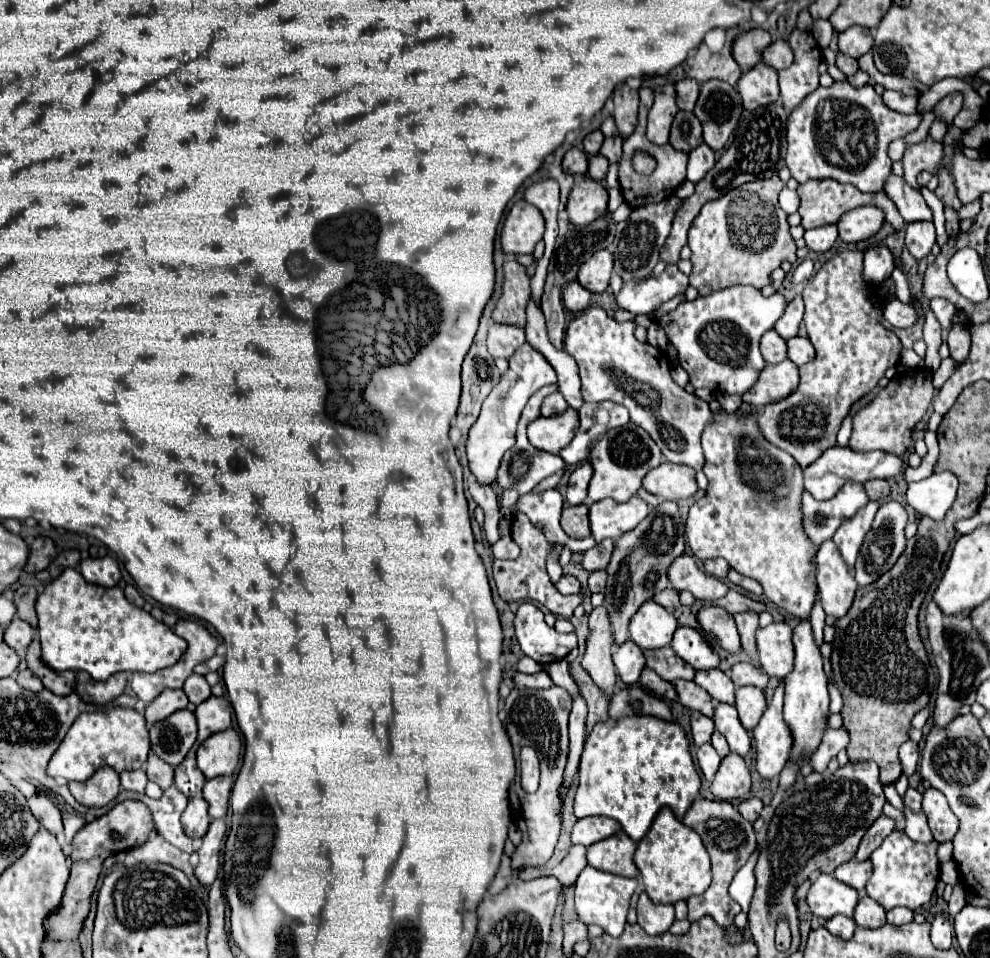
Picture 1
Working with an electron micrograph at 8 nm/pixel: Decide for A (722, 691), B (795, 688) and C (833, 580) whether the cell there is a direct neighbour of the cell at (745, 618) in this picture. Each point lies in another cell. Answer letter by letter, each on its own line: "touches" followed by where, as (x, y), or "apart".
A: apart
B: apart
C: apart

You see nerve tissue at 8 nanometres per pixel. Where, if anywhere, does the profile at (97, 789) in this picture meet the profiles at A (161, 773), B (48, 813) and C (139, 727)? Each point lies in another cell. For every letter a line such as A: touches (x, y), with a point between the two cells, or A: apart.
A: apart
B: apart
C: touches (93, 773)

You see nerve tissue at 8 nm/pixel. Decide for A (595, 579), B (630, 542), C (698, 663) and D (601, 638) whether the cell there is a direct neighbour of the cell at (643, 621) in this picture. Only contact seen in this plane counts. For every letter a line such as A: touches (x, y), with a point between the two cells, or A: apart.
A: apart
B: touches (633, 616)
C: touches (673, 635)
D: apart

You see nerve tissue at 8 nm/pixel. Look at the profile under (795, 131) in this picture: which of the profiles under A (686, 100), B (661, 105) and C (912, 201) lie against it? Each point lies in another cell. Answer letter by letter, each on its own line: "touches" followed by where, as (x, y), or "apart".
A: apart
B: apart
C: touches (885, 182)

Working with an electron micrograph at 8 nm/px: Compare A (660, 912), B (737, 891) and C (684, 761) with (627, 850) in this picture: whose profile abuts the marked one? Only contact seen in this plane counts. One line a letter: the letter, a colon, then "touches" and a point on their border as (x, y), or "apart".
A: apart
B: apart
C: touches (628, 835)

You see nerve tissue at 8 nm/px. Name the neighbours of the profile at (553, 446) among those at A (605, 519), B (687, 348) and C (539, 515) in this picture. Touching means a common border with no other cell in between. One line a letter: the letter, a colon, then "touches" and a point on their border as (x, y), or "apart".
A: apart
B: apart
C: apart

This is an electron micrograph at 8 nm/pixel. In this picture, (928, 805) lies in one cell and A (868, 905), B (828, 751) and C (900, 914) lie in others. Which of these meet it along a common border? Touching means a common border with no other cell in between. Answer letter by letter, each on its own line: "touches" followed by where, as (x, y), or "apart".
A: apart
B: apart
C: apart

